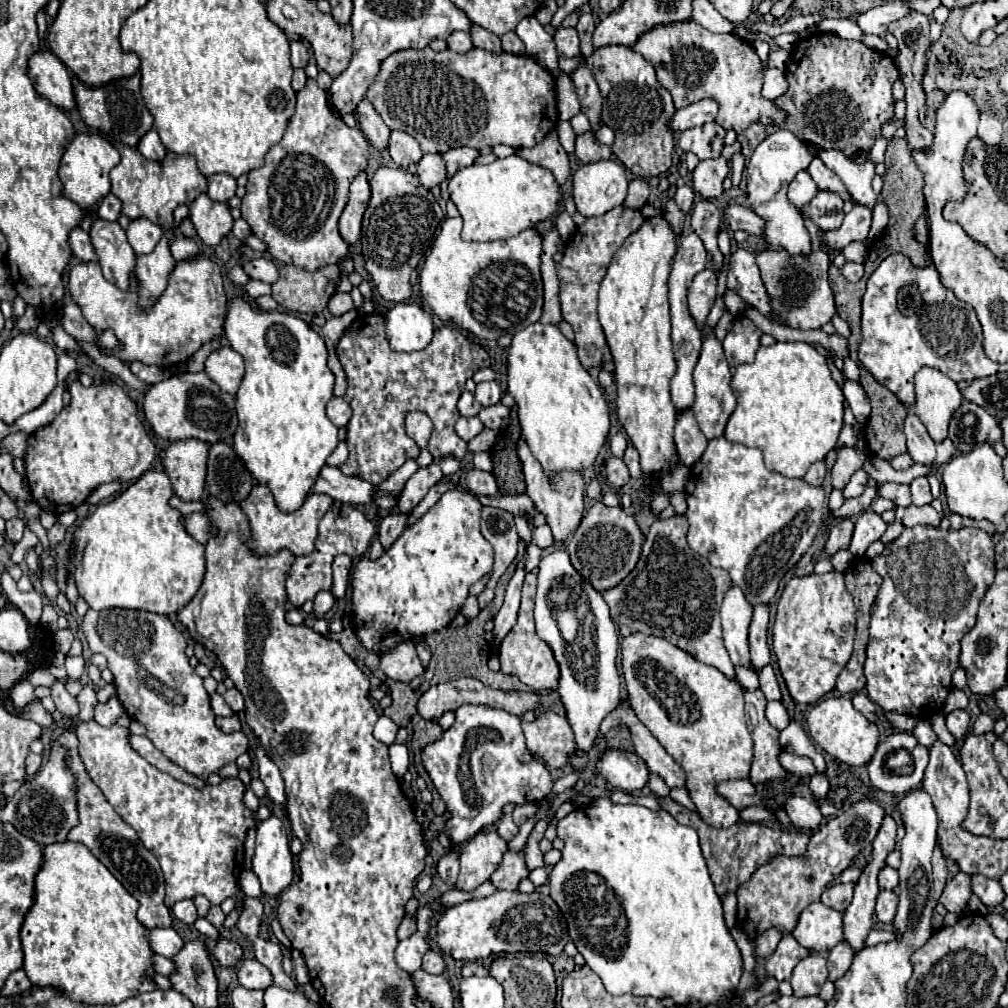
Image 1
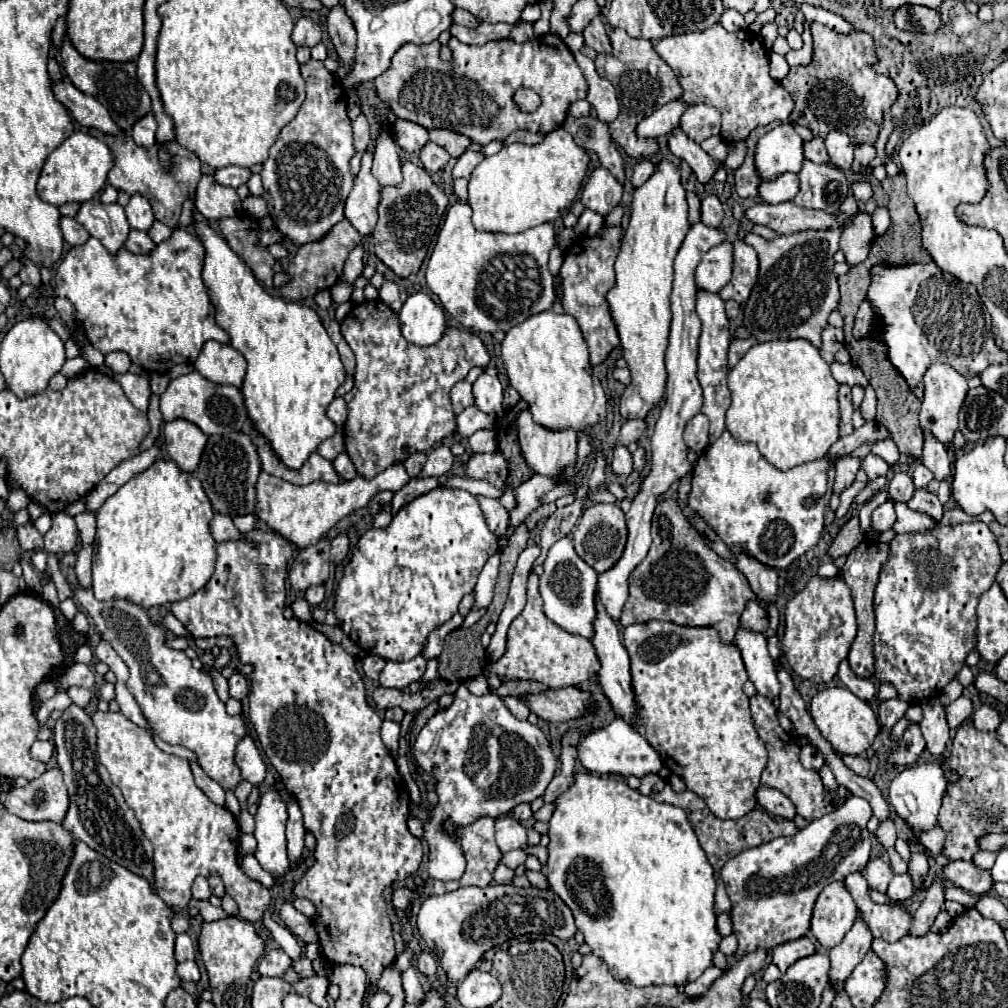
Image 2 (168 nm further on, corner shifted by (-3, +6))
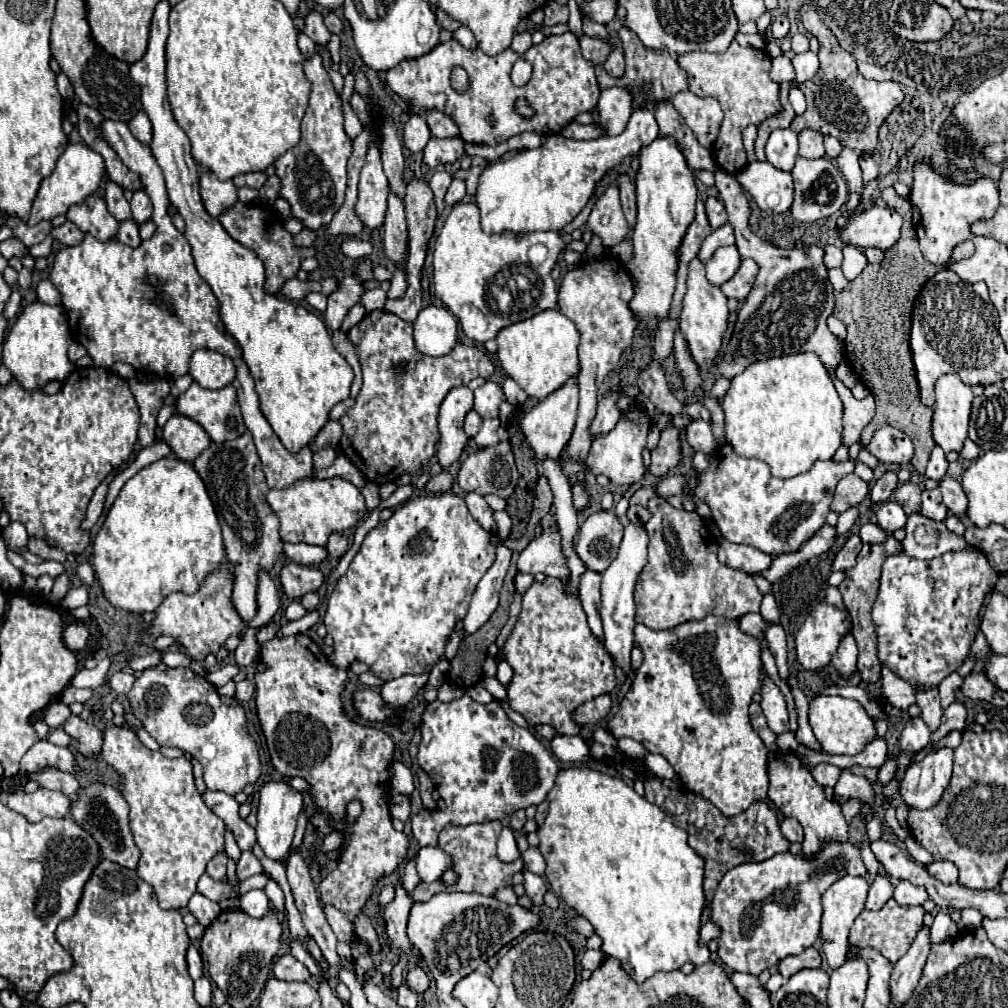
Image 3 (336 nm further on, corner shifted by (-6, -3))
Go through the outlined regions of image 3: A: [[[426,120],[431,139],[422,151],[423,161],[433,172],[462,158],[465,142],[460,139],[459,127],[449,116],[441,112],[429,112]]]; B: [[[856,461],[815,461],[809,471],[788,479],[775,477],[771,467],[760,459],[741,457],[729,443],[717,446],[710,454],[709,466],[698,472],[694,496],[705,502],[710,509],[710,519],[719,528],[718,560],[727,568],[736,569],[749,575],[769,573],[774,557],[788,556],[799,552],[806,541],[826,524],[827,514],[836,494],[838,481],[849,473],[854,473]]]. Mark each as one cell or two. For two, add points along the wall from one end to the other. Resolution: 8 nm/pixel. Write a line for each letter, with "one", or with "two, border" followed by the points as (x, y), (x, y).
A: two, border (431, 136), (439, 138), (459, 137)
B: two, border (720, 537), (732, 543), (754, 546), (760, 551), (768, 553), (773, 558)

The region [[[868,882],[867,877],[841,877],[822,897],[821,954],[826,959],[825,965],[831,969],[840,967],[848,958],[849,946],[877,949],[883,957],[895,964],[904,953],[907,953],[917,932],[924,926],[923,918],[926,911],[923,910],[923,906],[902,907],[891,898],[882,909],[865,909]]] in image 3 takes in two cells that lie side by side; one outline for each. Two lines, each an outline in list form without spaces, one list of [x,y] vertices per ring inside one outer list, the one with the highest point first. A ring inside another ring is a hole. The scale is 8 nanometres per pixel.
[[[841,877],[835,881],[825,895],[822,897],[822,921],[820,929],[820,939],[822,944],[821,954],[826,959],[825,965],[835,969],[840,967],[848,958],[849,932],[855,919],[865,910],[865,902],[869,889],[869,879],[867,877]]]
[[[891,898],[887,903],[877,911],[865,909],[853,922],[849,932],[848,943],[855,948],[872,948],[882,953],[883,957],[895,964],[907,953],[912,941],[917,936],[917,932],[924,926],[923,918],[926,911],[923,906],[902,907],[898,905],[895,899]]]

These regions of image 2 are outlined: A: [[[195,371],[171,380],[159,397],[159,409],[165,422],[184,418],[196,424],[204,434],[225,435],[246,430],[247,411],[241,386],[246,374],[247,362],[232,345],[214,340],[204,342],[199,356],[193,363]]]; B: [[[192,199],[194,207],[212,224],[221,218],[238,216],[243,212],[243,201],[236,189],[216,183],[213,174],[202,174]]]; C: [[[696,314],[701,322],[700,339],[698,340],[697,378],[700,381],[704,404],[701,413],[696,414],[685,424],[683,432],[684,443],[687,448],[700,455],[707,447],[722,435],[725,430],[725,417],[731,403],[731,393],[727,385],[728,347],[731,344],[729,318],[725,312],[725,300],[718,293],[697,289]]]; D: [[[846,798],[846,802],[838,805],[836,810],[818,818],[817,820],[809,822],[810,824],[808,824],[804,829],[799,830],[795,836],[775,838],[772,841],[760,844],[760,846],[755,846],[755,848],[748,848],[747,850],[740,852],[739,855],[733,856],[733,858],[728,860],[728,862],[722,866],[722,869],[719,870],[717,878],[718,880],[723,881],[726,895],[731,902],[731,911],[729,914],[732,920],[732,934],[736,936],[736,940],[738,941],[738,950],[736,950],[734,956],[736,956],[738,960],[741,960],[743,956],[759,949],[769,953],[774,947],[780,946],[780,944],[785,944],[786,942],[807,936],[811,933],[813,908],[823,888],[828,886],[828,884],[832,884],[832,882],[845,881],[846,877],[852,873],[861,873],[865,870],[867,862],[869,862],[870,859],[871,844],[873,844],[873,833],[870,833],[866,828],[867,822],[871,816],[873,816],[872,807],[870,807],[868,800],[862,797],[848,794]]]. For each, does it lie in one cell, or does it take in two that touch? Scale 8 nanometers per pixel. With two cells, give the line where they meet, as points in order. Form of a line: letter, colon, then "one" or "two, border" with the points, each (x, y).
A: two, border (195, 371), (216, 383), (231, 384), (240, 388)
B: one
C: two, border (700, 413), (708, 421), (707, 439), (709, 444)
D: one

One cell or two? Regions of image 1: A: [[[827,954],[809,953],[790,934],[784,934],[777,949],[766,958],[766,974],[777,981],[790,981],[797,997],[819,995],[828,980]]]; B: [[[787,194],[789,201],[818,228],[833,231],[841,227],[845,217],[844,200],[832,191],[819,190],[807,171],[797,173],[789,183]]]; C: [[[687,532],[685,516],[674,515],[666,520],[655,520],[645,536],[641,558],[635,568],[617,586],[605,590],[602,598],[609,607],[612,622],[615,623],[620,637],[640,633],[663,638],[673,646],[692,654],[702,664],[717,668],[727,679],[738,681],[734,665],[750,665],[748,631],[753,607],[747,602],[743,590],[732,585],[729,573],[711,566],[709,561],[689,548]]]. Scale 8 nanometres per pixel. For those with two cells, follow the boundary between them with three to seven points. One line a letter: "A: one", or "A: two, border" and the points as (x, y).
A: two, border (809, 953), (792, 970), (790, 981)
B: two, border (819, 190), (810, 199), (800, 208)
C: two, border (732, 585), (724, 592), (721, 598), (719, 619), (723, 645), (729, 659), (734, 664)

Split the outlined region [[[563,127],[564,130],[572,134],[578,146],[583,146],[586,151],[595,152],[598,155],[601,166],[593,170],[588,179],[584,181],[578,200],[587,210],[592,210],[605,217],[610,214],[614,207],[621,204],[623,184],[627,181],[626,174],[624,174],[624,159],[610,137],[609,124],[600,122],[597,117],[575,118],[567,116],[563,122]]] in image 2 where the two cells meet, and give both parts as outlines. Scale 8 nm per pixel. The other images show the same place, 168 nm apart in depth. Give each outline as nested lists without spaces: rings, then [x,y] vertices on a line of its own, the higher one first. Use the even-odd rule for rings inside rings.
[[[567,116],[563,127],[572,134],[578,146],[583,146],[586,151],[595,152],[601,166],[607,168],[620,184],[625,184],[627,178],[624,174],[624,159],[610,137],[609,124],[600,122],[597,117]]]
[[[599,166],[584,181],[578,200],[587,210],[605,217],[621,204],[622,193],[623,185],[615,180],[615,176],[607,168]]]

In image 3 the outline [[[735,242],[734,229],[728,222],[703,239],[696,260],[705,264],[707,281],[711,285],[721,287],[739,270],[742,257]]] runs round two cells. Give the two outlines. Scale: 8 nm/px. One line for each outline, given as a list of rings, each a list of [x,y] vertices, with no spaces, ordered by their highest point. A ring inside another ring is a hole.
[[[727,222],[723,227],[712,230],[711,234],[707,234],[707,237],[701,243],[698,253],[696,253],[696,260],[706,264],[719,247],[735,245],[735,242],[734,229]]]
[[[736,245],[719,247],[705,264],[707,281],[715,287],[721,287],[737,273],[741,261]]]

